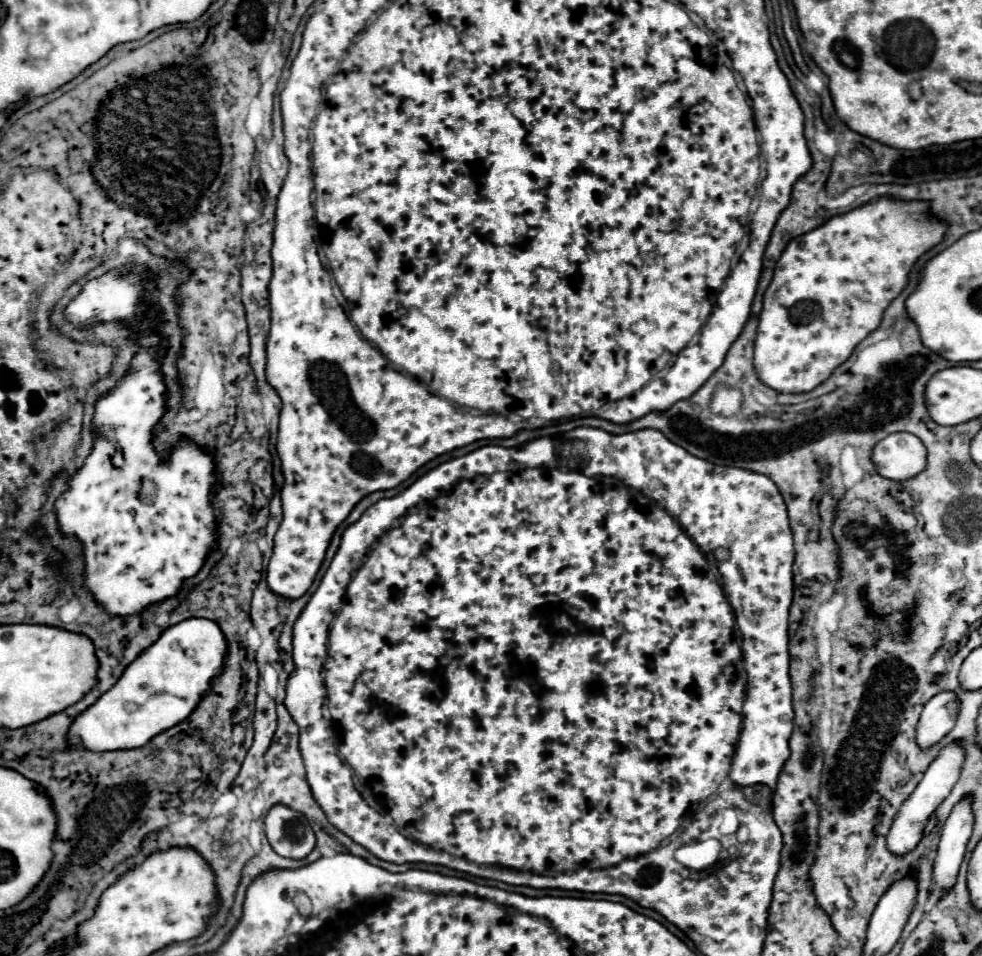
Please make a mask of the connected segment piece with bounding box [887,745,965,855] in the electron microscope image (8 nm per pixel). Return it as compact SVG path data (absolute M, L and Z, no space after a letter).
M947 745L941 749L939 757L929 765L923 781L917 785L917 789L909 795L909 799L901 805L901 809L897 811L895 815L895 821L887 833L887 849L893 853L893 855L905 855L905 853L911 853L917 843L921 841L923 837L923 829L927 827L929 823L929 817L933 815L933 811L939 807L939 803L949 795L951 787L957 783L959 779L959 773L961 773L961 765L963 765L963 749L959 745Z

